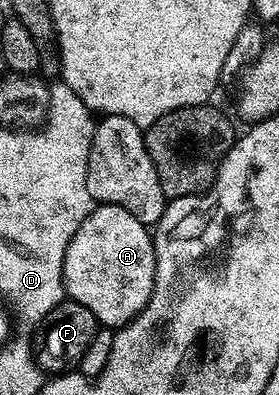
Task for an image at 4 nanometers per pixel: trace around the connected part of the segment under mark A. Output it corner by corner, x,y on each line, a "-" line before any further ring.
102,203
93,206
92,212
78,225
78,233
70,241
66,249
64,261
64,290
67,298
78,305
86,305
90,313
94,313
97,324
104,323
111,329
119,329
129,323
150,301
154,285
154,269
156,268
156,245
153,236
148,235
149,228
134,213
126,213
118,205

